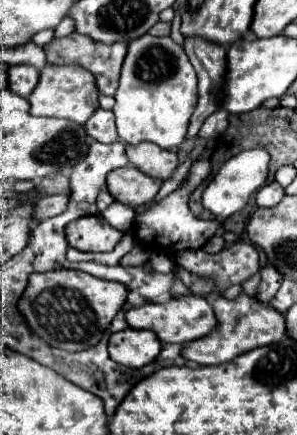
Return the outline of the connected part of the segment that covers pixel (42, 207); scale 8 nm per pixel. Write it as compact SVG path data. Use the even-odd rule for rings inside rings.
M47 195L47 197L37 201L35 219L43 221L43 219L49 219L49 217L61 215L67 209L67 203L69 203L69 195Z

